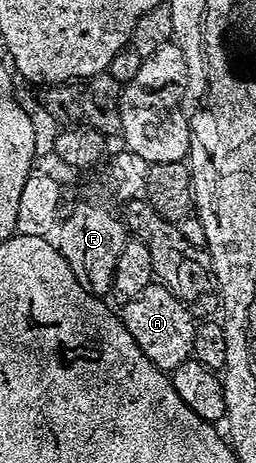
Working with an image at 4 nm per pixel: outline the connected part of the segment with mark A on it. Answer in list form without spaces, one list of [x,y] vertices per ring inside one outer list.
[[[152,283],[141,291],[141,295],[130,298],[124,305],[127,306],[121,309],[121,316],[127,330],[154,365],[170,371],[192,360],[197,317],[180,297],[173,295],[162,283]]]

